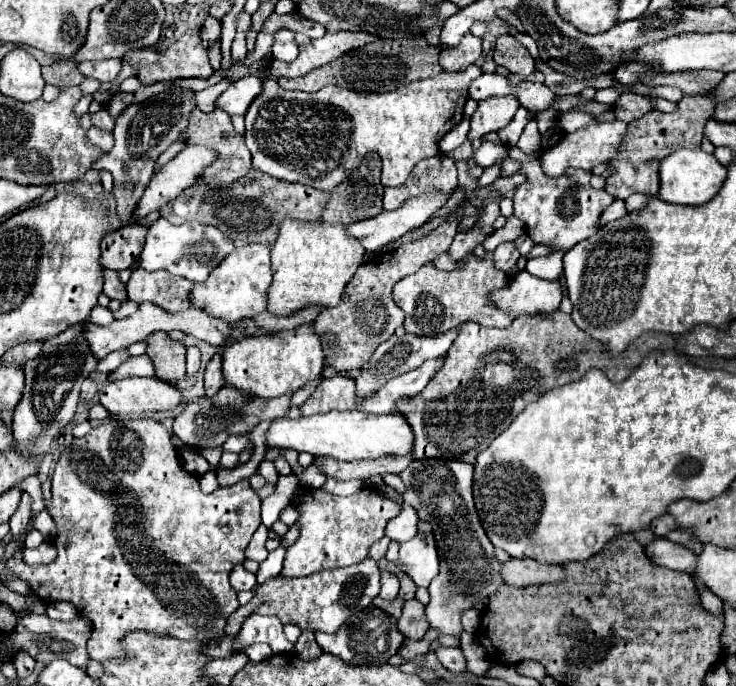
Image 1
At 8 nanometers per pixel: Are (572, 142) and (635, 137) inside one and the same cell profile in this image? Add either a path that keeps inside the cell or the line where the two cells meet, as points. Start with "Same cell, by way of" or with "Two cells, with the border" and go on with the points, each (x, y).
Two cells, with the border (607, 163), (610, 159), (614, 158), (614, 155), (617, 155), (618, 145), (621, 143), (622, 137), (625, 135), (627, 124)

